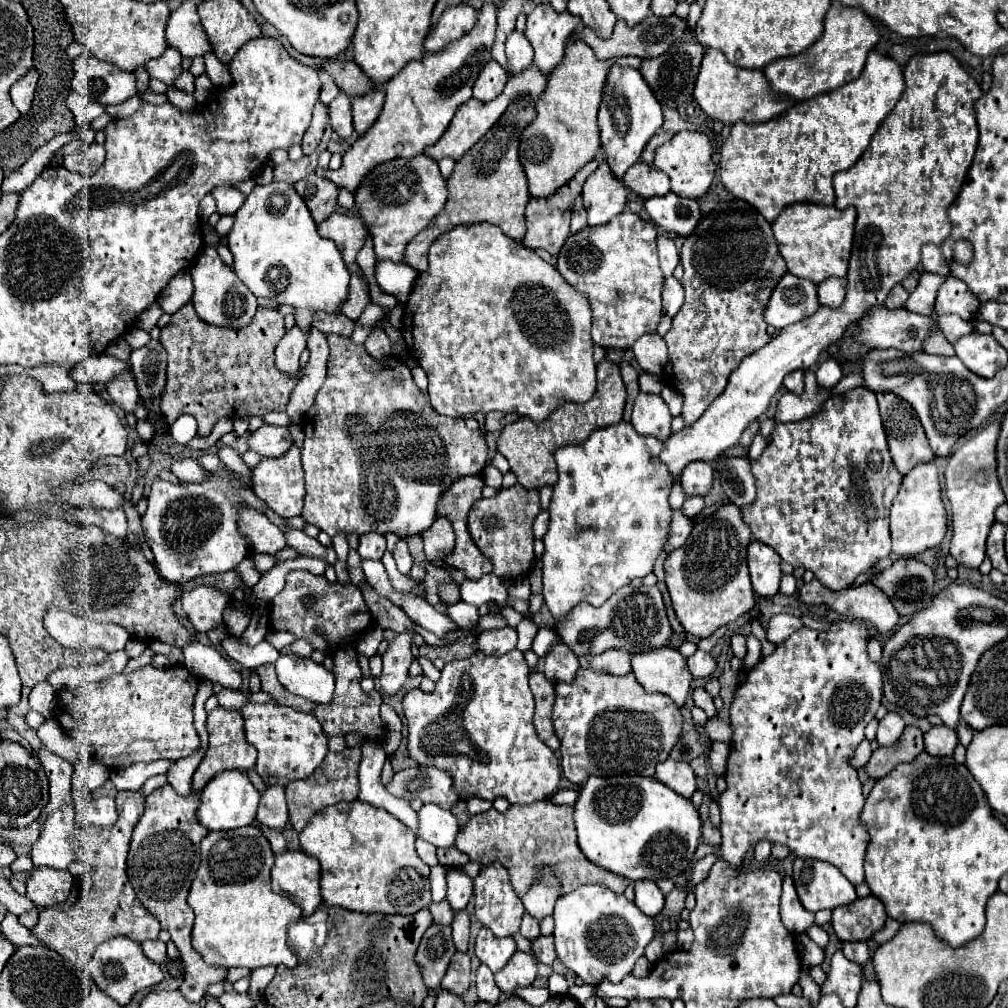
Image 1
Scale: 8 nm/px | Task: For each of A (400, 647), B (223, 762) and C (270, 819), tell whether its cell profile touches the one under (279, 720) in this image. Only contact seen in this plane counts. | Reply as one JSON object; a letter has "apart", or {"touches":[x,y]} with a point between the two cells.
{"A":"apart","B":{"touches":[247,741]},"C":{"touches":[276,784]}}

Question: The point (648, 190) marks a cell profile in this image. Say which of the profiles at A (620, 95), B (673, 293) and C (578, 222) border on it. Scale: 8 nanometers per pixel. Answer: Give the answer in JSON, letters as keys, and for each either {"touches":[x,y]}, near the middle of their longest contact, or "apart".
{"A":{"touches":[629,167]},"B":"apart","C":"apart"}

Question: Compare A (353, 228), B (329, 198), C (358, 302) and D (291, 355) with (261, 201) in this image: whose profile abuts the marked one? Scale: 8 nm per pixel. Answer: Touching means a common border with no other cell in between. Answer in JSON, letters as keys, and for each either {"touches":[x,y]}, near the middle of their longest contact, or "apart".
{"A":{"touches":[333,242]},"B":{"touches":[305,204]},"C":{"touches":[346,294]},"D":{"touches":[302,328]}}

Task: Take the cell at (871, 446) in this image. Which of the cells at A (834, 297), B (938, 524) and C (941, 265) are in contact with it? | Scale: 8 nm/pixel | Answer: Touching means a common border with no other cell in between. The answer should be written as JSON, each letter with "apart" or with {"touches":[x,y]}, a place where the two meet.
{"A":"apart","B":{"touches":[889,514]},"C":"apart"}

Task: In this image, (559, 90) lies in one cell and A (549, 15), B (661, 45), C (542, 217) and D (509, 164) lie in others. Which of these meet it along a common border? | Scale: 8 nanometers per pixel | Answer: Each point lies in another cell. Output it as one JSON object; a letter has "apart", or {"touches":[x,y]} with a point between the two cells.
{"A":{"touches":[563,56]},"B":{"touches":[604,59]},"C":{"touches":[567,181]},"D":{"touches":[518,154]}}

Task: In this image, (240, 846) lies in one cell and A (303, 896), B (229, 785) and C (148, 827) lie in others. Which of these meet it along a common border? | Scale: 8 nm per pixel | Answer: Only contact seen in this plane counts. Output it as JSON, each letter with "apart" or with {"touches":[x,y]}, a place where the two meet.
{"A":{"touches":[280,892]},"B":{"touches":[229,829]},"C":{"touches":[194,914]}}

